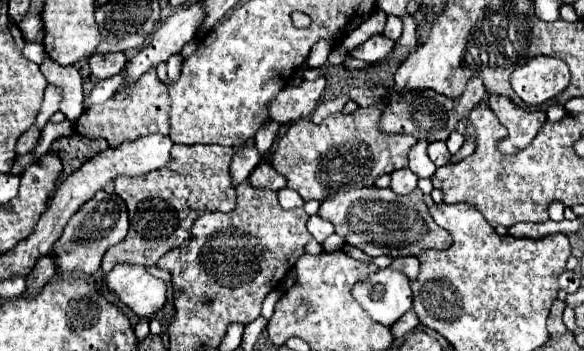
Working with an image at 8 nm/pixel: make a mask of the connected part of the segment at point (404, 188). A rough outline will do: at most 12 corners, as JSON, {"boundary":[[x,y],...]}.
{"boundary":[[409,168],[391,174],[391,190],[407,196],[417,188],[417,176]]}

